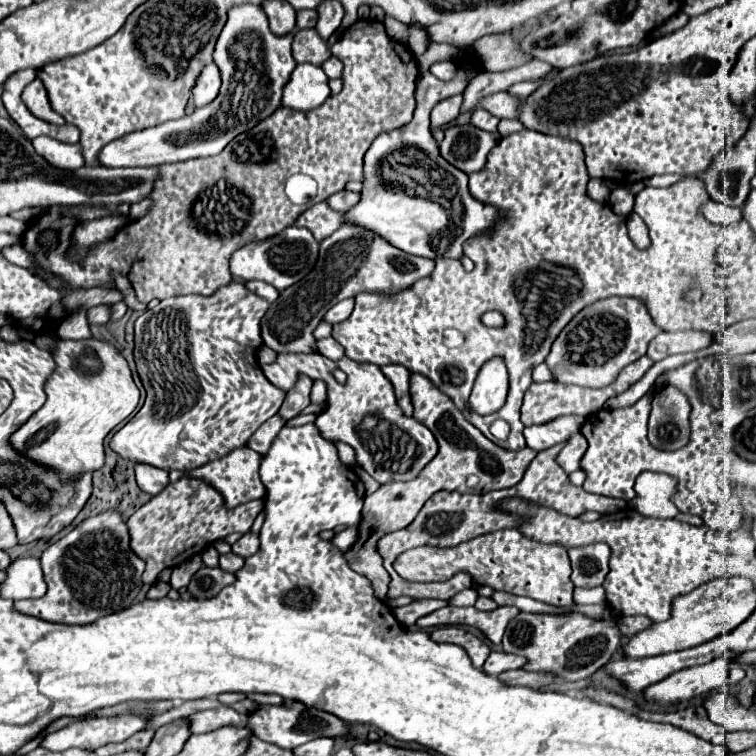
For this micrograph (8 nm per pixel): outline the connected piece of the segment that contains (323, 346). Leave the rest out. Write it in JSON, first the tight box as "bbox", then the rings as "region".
{"bbox":[318,337,344,361],"region":[[[328,337],[328,339],[318,341],[318,351],[320,351],[324,357],[332,359],[332,361],[338,361],[338,359],[344,357],[344,349],[342,349],[342,345],[340,345],[334,337]]]}

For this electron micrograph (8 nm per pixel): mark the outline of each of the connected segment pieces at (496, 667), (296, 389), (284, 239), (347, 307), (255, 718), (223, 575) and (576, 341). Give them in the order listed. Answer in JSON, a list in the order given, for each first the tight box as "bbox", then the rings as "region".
[{"bbox":[484,651,528,675],"region":[[[494,651],[494,653],[490,653],[490,657],[486,659],[484,671],[486,671],[486,673],[492,673],[492,675],[500,675],[502,671],[522,669],[526,663],[528,663],[526,657],[512,655],[512,653],[504,653],[504,651]]]},{"bbox":[278,373,312,421],"region":[[[300,373],[294,387],[286,391],[286,399],[284,399],[282,407],[278,409],[278,415],[286,421],[300,415],[300,411],[310,405],[310,387],[312,387],[312,379]]]},{"bbox":[230,225,318,291],"region":[[[292,225],[266,241],[254,241],[238,249],[230,259],[230,271],[234,277],[240,277],[242,281],[258,279],[270,283],[278,291],[284,291],[290,285],[304,279],[316,265],[316,259],[318,259],[318,241],[314,239],[314,235],[304,227]]]},{"bbox":[324,298,354,325],"region":[[[354,298],[340,301],[327,311],[326,315],[324,316],[324,320],[328,321],[332,325],[346,320],[352,313],[354,304]]]},{"bbox":[248,701,346,749],"region":[[[296,701],[288,703],[288,705],[262,705],[256,711],[250,713],[250,723],[248,723],[250,731],[260,737],[262,741],[274,743],[278,747],[284,749],[294,749],[306,741],[314,741],[316,737],[340,737],[344,735],[346,723],[338,721],[338,717],[334,717],[332,713],[322,713],[320,709],[306,709],[306,705],[298,705]]]},{"bbox":[188,567,234,597],"region":[[[202,567],[194,573],[188,591],[192,593],[192,597],[214,597],[218,595],[226,585],[234,583],[234,575],[228,571],[222,571],[220,567]]]},{"bbox":[546,297,660,389],"region":[[[606,297],[594,305],[586,305],[582,313],[574,315],[556,337],[546,365],[560,383],[600,389],[610,385],[626,365],[646,355],[648,343],[658,333],[660,327],[652,321],[644,301],[634,297]]]}]

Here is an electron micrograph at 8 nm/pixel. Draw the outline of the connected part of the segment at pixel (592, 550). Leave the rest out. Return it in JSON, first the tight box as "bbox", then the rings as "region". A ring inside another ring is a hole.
{"bbox":[570,543,610,587],"region":[[[592,543],[570,549],[572,559],[572,583],[574,587],[598,587],[608,573],[610,547],[606,543]]]}

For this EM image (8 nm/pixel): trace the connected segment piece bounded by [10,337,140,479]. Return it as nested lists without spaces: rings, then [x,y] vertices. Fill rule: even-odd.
[[[90,337],[90,339],[58,339],[56,349],[50,349],[50,355],[54,357],[56,369],[50,375],[50,379],[44,385],[46,391],[46,403],[10,437],[10,443],[14,449],[24,453],[26,457],[34,459],[40,465],[52,467],[60,473],[62,479],[68,479],[70,475],[80,477],[86,471],[96,471],[104,465],[104,437],[122,421],[126,419],[138,405],[140,393],[132,381],[130,367],[126,359],[118,353],[118,349],[102,339]]]

